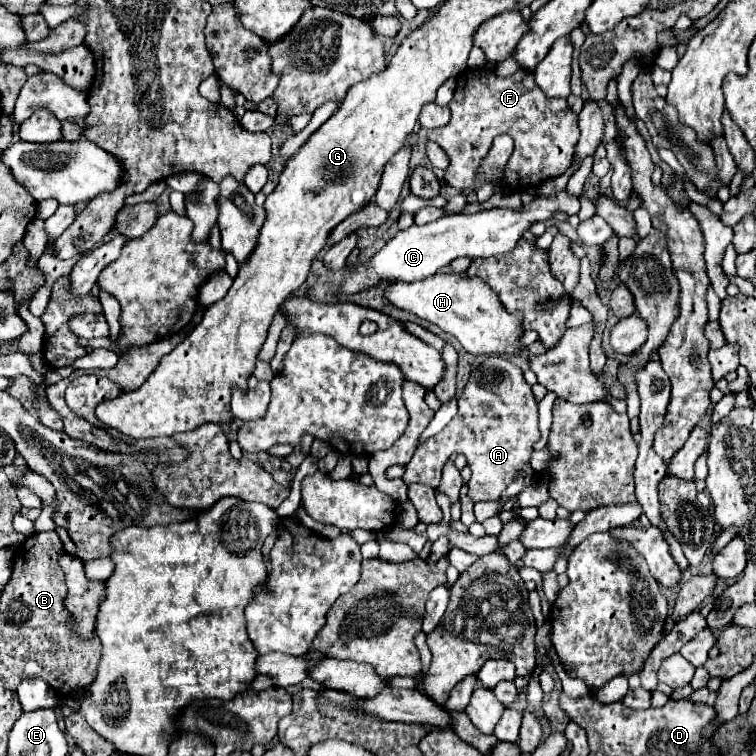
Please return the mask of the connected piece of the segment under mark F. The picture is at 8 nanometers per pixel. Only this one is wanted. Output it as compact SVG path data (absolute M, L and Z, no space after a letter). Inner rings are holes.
M467 69L457 77L457 87L451 99L451 123L427 133L451 159L443 175L443 183L465 191L475 185L475 171L481 159L491 149L497 135L507 133L515 141L515 151L505 167L509 189L525 191L545 179L559 177L573 161L579 141L577 115L567 107L565 99L549 99L535 83L533 71L517 71L509 77L497 77L490 69Z

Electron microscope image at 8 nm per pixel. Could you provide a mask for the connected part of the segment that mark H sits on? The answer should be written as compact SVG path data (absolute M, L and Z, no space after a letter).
M435 273L423 281L389 281L383 297L395 307L417 315L441 331L459 339L463 349L473 355L493 355L507 353L519 355L525 351L521 343L523 337L523 315L507 313L499 295L479 277L459 275L459 273Z

